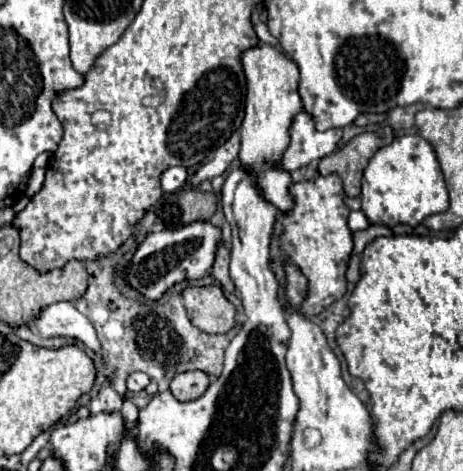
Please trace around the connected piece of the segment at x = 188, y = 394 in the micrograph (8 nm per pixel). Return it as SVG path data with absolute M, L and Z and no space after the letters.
M184 372L184 374L178 374L172 384L170 384L170 390L172 394L176 396L176 400L180 402L188 402L188 400L196 400L200 398L206 388L210 386L210 376L206 372Z

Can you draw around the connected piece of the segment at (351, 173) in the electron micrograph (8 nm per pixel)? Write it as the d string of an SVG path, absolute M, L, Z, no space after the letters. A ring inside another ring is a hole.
M390 130L380 132L364 132L354 136L344 148L336 150L334 154L320 160L318 172L320 174L338 174L344 184L344 192L348 196L360 196L360 182L368 160L374 152L392 142Z

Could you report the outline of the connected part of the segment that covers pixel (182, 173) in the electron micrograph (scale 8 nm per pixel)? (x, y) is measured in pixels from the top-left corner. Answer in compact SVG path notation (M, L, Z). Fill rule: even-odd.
M172 166L162 174L162 190L164 192L176 192L180 190L188 180L188 172L184 166Z

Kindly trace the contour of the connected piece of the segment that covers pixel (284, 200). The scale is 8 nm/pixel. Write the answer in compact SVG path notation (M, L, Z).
M258 44L242 54L244 74L246 74L246 116L242 122L242 148L238 154L240 166L254 176L254 184L262 198L268 200L284 216L294 208L294 198L288 188L292 186L292 176L280 166L282 154L290 144L288 128L294 116L302 110L302 100L298 94L298 68L282 52L268 44Z

